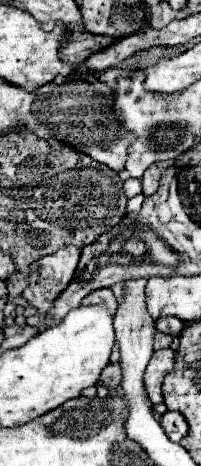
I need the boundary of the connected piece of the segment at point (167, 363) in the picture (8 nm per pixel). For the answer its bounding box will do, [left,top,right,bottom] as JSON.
[147,348,175,404]

